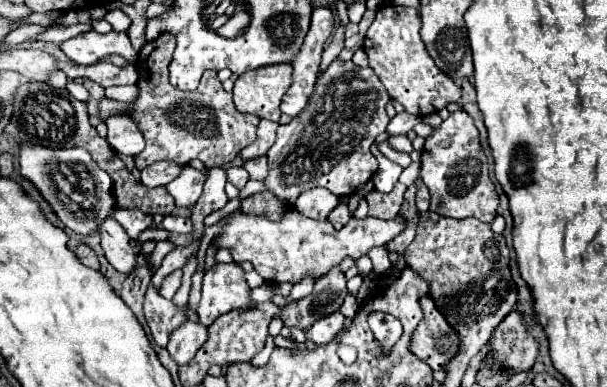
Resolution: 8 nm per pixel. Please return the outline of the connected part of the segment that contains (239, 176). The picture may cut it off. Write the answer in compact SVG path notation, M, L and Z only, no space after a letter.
M230 167L230 169L226 171L226 175L228 175L228 181L230 181L232 185L236 185L238 189L242 189L242 187L246 185L246 181L250 179L244 167Z

